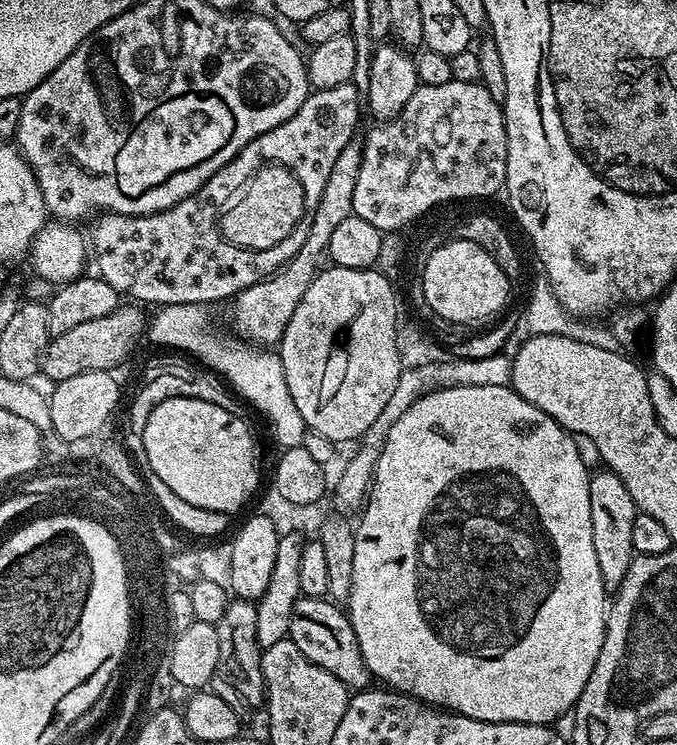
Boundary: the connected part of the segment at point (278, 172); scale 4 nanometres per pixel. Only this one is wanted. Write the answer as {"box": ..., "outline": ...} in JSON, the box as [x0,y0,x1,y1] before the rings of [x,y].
{"box":[218,163,305,250],"outline":[[[265,163],[264,167],[258,169],[247,184],[243,185],[239,195],[221,211],[218,223],[226,242],[239,248],[266,250],[285,240],[290,230],[294,230],[294,226],[298,226],[298,222],[305,219],[305,216],[304,191],[296,174],[289,168],[283,168],[281,164]]]}

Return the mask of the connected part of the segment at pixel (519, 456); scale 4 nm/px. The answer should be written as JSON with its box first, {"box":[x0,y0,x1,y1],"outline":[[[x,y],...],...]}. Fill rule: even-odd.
{"box":[346,386,606,724],"outline":[[[458,386],[457,388],[438,388],[424,393],[394,422],[390,434],[386,438],[386,446],[380,451],[376,473],[372,475],[370,495],[362,508],[362,515],[356,528],[356,541],[354,542],[354,586],[346,605],[348,621],[354,626],[354,634],[360,643],[364,665],[369,673],[381,680],[381,685],[397,692],[403,692],[406,696],[413,696],[415,700],[422,700],[426,704],[435,706],[466,718],[485,720],[491,724],[547,724],[559,716],[567,717],[573,711],[590,678],[590,670],[594,670],[594,662],[598,662],[598,650],[602,650],[604,641],[604,617],[606,615],[606,589],[602,582],[602,574],[598,570],[598,557],[594,555],[594,534],[590,530],[590,486],[588,477],[590,469],[582,464],[578,458],[577,447],[572,441],[571,435],[550,414],[538,410],[526,398],[522,398],[511,386]]]}

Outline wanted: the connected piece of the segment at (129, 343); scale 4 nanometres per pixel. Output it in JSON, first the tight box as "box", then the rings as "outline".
{"box":[40,306,146,382],"outline":[[[118,306],[106,316],[106,318],[93,318],[90,322],[82,322],[78,326],[73,326],[71,330],[66,330],[66,334],[58,334],[51,337],[44,351],[44,357],[40,359],[40,367],[43,375],[48,375],[52,382],[59,382],[66,378],[74,378],[74,374],[83,372],[107,372],[115,369],[115,364],[120,364],[132,352],[132,347],[136,344],[136,339],[146,332],[146,316],[144,320],[145,309],[140,306],[128,306],[124,308]]]}

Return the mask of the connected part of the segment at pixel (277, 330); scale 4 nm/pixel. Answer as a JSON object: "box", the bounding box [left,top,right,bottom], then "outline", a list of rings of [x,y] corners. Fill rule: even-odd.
{"box":[231,142,363,346],"outline":[[[353,142],[344,147],[342,154],[338,154],[334,162],[334,170],[330,170],[330,178],[326,182],[322,198],[311,209],[308,233],[306,242],[302,242],[302,250],[298,250],[298,254],[290,258],[286,267],[277,270],[270,278],[242,290],[231,301],[232,328],[236,331],[233,333],[239,339],[256,346],[279,345],[290,318],[294,318],[294,310],[298,310],[298,302],[302,302],[302,294],[306,294],[310,282],[325,263],[330,234],[334,234],[334,229],[353,215],[352,203],[363,157],[363,143]]]}

